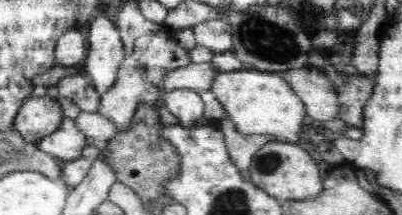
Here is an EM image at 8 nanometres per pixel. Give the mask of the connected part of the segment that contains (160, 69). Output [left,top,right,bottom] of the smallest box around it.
[97,27,191,135]

